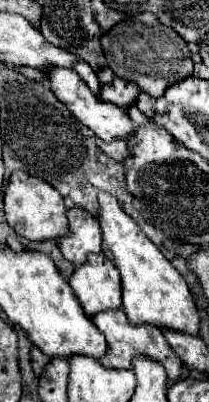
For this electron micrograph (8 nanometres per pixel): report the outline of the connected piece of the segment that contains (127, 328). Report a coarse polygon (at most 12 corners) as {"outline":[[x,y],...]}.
{"outline":[[122,307],[90,317],[106,337],[104,367],[130,369],[148,355],[172,381],[182,363],[164,335],[148,323],[132,325]]}

